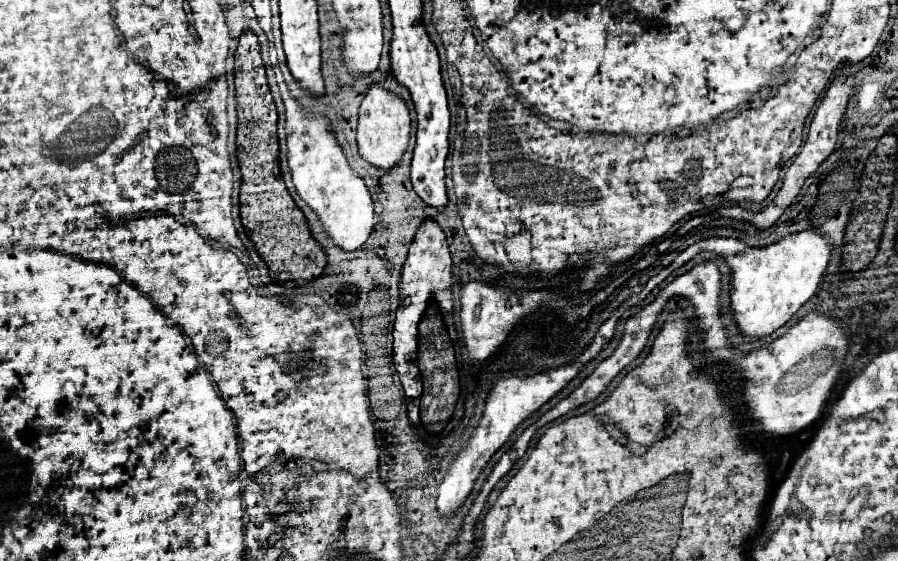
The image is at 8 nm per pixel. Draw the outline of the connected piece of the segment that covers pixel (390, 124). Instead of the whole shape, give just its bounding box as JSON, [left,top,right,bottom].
[357,84,411,168]

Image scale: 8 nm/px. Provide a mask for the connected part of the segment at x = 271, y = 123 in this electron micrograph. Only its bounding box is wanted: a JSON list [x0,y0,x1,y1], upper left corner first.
[235,30,277,164]

